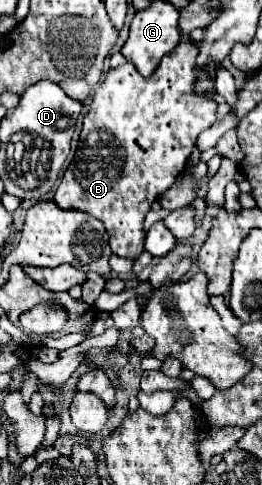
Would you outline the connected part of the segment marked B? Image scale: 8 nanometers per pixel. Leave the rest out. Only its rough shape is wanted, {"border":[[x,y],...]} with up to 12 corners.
{"border":[[184,37],[148,79],[110,69],[54,203],[118,257],[184,173],[216,103]]}

